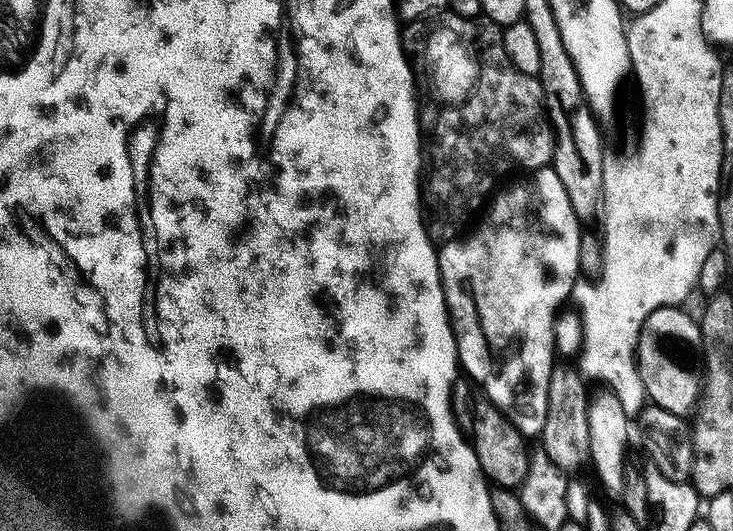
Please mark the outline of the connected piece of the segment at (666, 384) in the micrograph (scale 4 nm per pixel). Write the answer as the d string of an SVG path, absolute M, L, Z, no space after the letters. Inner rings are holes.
M683 307L659 308L646 318L636 344L636 369L640 372L645 397L670 414L687 417L702 395L704 343L695 315Z

